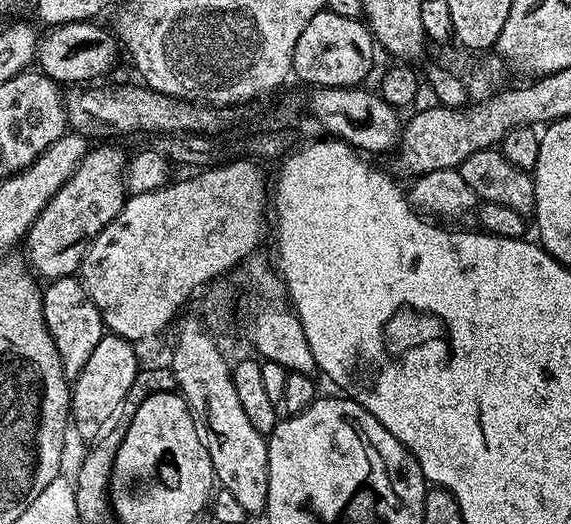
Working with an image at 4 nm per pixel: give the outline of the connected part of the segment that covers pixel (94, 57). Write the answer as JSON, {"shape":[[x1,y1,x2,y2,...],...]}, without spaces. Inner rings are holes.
{"shape":[[76,20,70,24,59,24,48,29,40,37,35,57,36,67,45,76,57,81,61,86,81,86,86,82,97,82,100,76,109,72,113,55,119,52,119,44,114,33,100,28,97,22]]}

